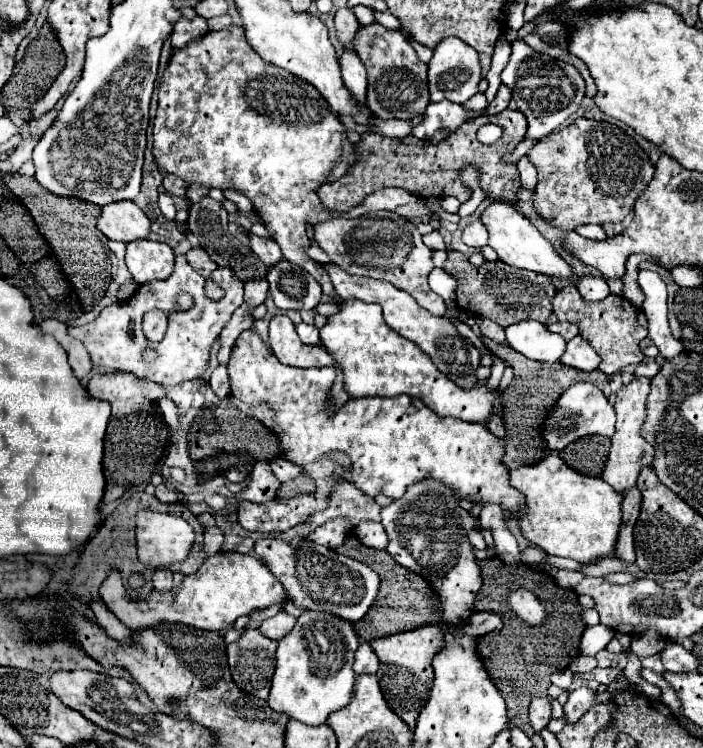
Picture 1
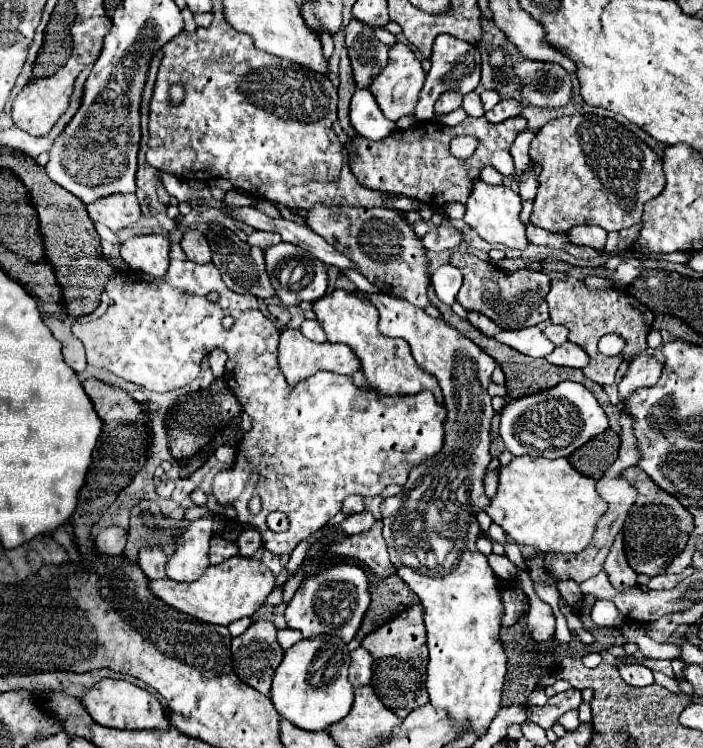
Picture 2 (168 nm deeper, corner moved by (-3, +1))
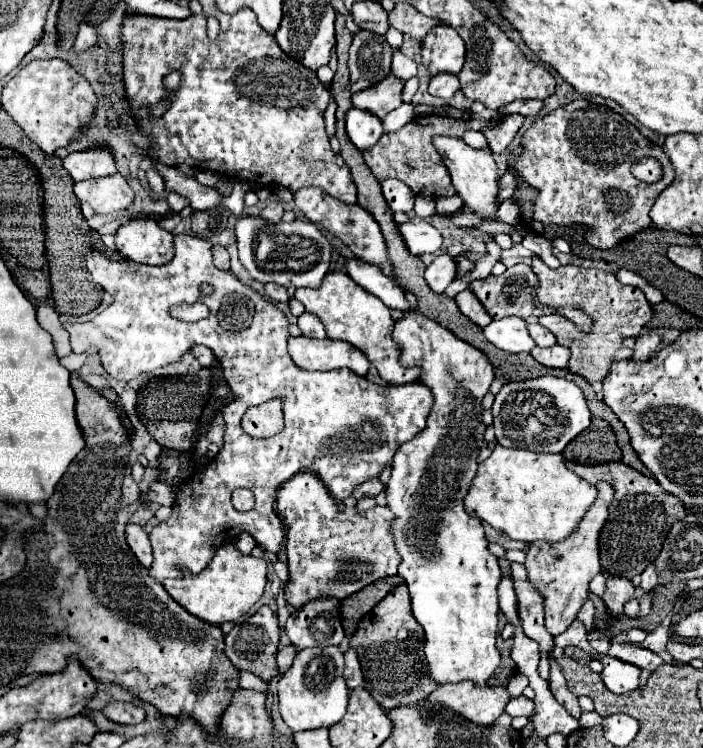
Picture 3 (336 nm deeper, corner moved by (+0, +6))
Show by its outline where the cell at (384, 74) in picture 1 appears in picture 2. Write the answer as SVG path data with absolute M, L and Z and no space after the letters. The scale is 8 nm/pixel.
M396 41L390 47L388 65L380 71L380 77L376 77L376 81L372 81L370 91L372 91L380 111L384 113L384 117L390 119L390 121L398 121L402 115L414 115L416 101L420 97L420 89L424 85L424 79L426 79L426 73L422 69L420 61L416 59L414 51L408 45Z

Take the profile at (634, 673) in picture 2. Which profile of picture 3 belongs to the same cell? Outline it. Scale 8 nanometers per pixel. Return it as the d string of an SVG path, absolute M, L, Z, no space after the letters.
M603 656L601 664L603 664L601 678L611 692L623 694L623 692L631 692L639 686L639 668L637 666L621 662L617 658L609 658L609 656Z

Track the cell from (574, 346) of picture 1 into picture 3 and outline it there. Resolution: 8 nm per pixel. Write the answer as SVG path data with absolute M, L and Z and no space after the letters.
M555 344L555 346L549 346L549 348L539 348L535 346L531 352L529 352L539 364L547 366L547 368L567 368L567 362L569 362L569 350Z

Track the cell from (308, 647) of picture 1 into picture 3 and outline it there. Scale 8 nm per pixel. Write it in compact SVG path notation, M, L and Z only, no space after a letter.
M337 646L307 648L297 652L293 666L279 678L277 684L279 712L293 732L329 728L337 724L347 712L349 690L343 678L343 654Z

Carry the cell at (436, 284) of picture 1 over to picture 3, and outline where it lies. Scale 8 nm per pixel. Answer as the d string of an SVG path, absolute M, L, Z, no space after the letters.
M449 254L437 256L425 270L425 280L429 288L437 294L441 294L447 288L447 284L453 282L455 276L457 276L457 264Z

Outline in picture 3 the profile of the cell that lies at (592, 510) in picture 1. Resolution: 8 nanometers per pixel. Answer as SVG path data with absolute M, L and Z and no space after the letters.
M497 444L491 456L477 468L465 496L465 510L513 540L529 544L535 540L559 542L577 528L595 498L597 488L571 472L561 454L513 450Z

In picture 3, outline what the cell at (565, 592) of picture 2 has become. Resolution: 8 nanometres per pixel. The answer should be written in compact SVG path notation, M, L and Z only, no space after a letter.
M591 600L585 602L585 606L581 608L581 612L579 612L577 618L585 624L585 630L587 632L593 632L595 630L595 606L593 606Z

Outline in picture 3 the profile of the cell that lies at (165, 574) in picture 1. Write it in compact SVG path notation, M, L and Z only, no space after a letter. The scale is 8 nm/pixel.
M127 524L125 538L127 538L127 544L129 544L131 552L137 556L137 560L145 568L149 568L151 562L153 562L153 554L151 554L151 542L149 542L147 532L137 524Z

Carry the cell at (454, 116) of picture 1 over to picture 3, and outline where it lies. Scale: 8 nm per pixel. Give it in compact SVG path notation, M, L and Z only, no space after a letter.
M437 74L437 76L431 76L431 82L429 82L429 94L431 96L437 96L437 98L453 98L453 94L459 90L459 80L457 76L453 74Z

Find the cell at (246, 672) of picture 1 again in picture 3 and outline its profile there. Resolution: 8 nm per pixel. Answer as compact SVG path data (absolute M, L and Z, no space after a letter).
M261 606L247 622L233 626L233 630L225 636L225 656L237 670L247 670L259 676L261 680L271 680L277 676L277 644L279 644L279 622L269 606Z

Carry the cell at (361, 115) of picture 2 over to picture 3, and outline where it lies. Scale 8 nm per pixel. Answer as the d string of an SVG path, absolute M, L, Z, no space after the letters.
M357 108L349 110L347 136L359 150L373 148L377 144L377 140L381 138L381 134L383 134L383 126L377 116L373 116L371 112L365 112L365 110L357 110Z

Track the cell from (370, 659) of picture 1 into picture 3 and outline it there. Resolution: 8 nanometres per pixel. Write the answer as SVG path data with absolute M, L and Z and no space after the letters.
M355 650L345 652L345 672L343 672L343 676L345 676L349 690L363 686L363 672L359 668L359 660L357 660Z

